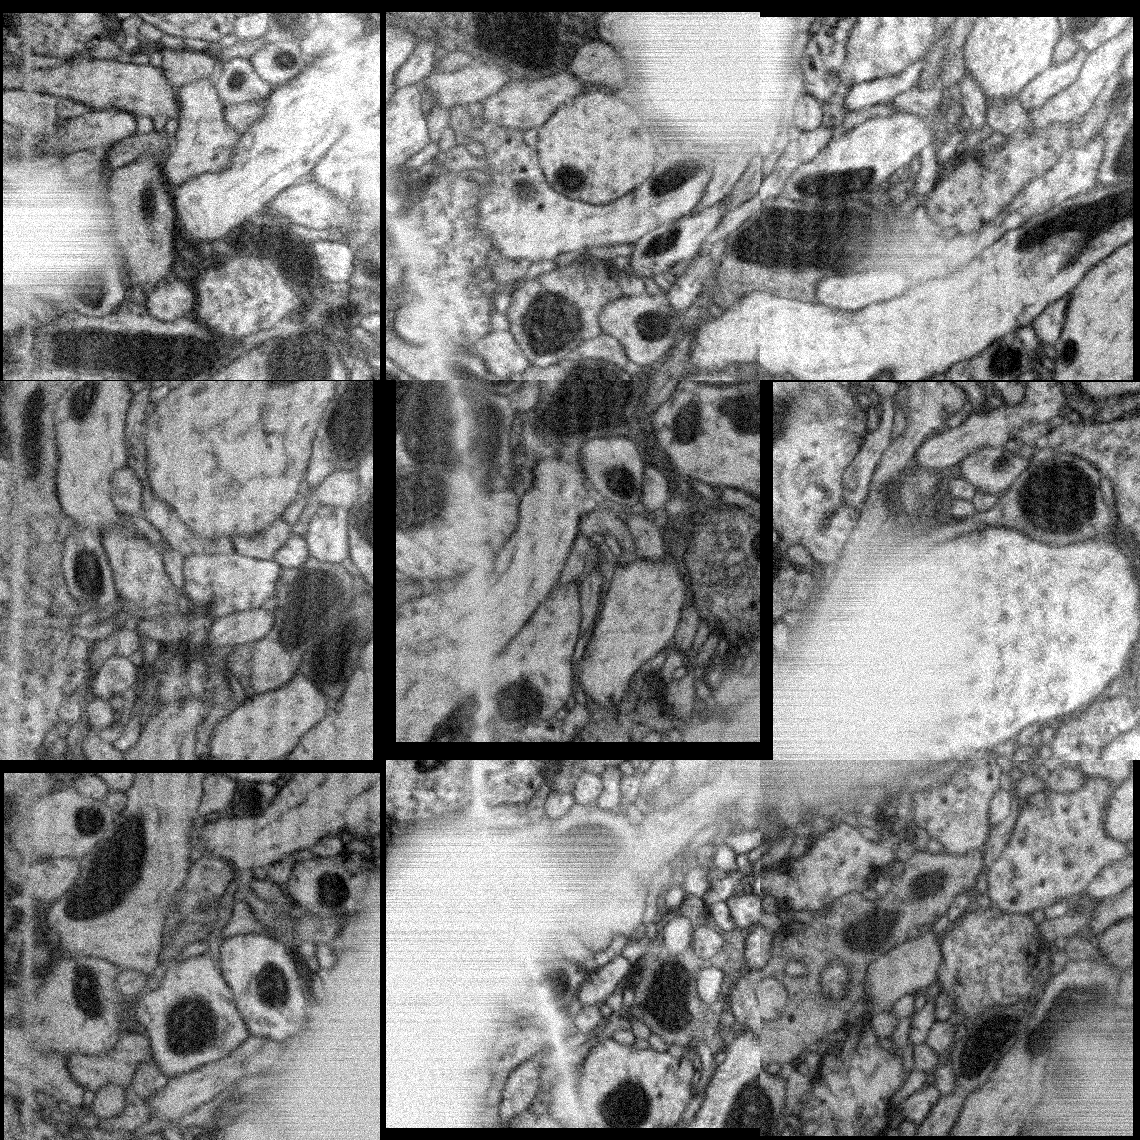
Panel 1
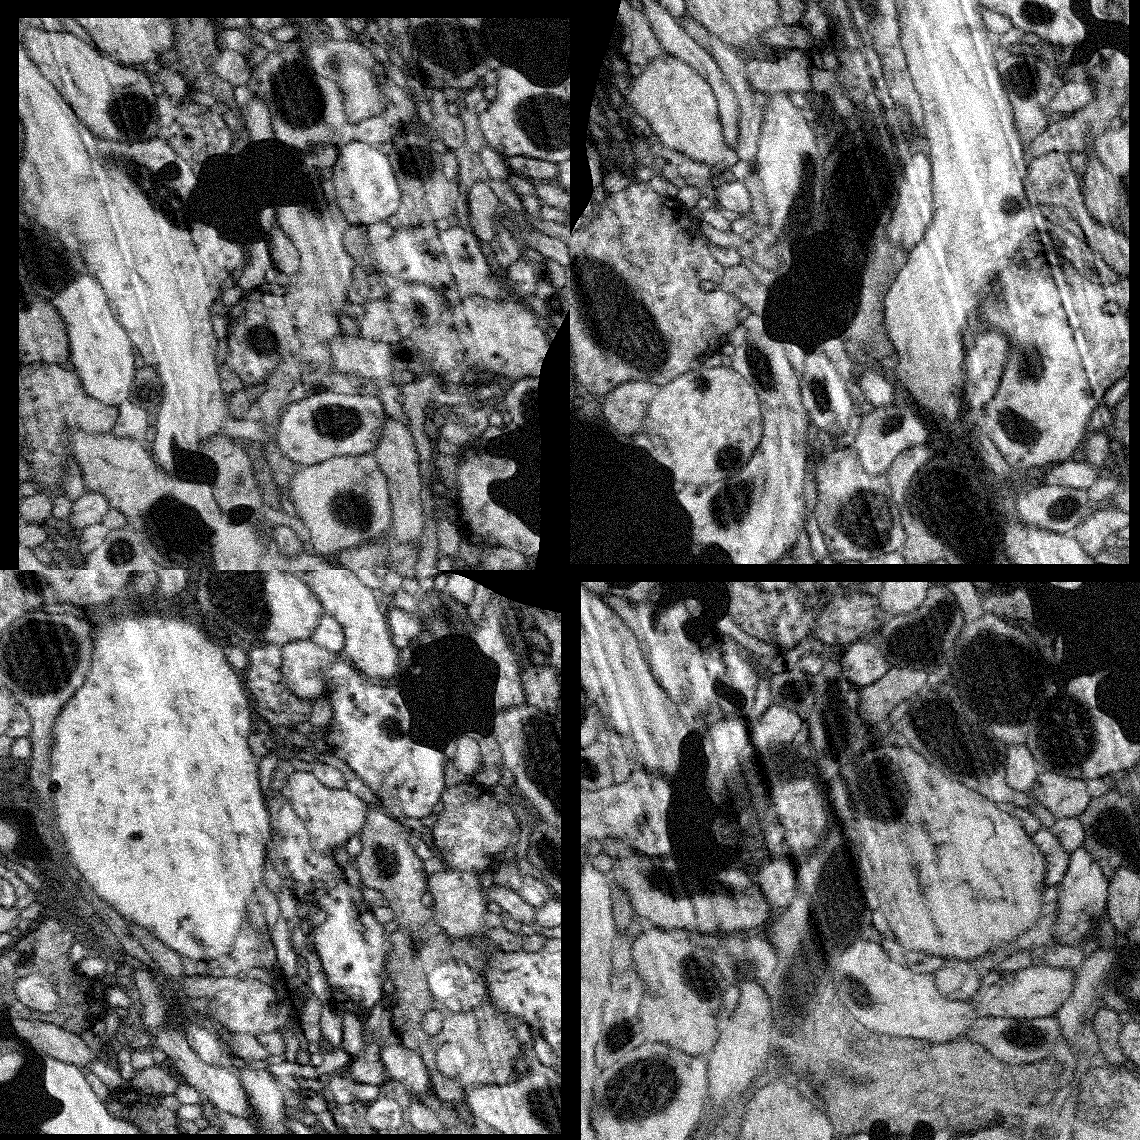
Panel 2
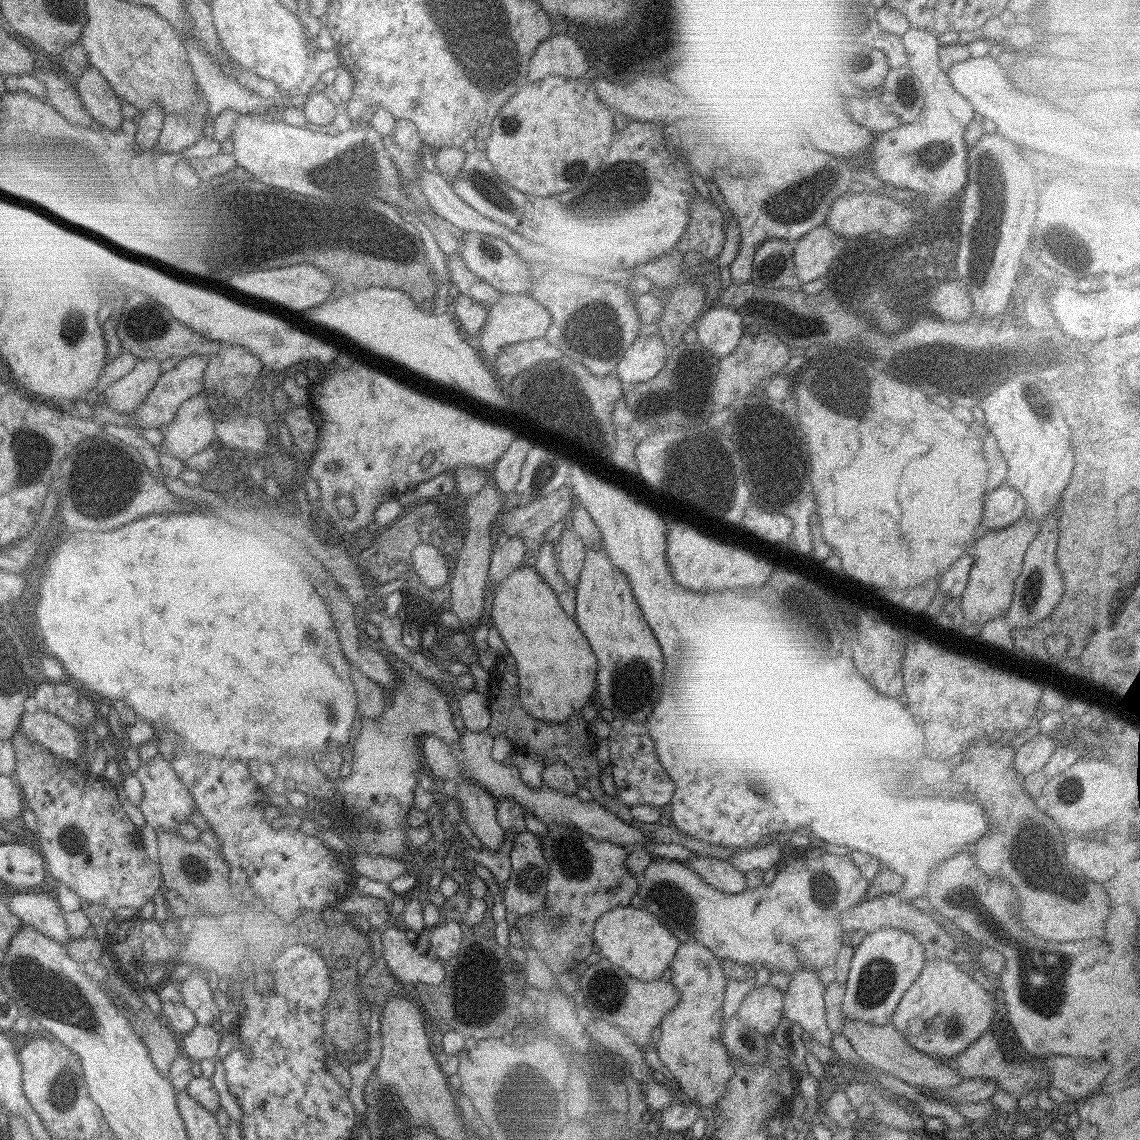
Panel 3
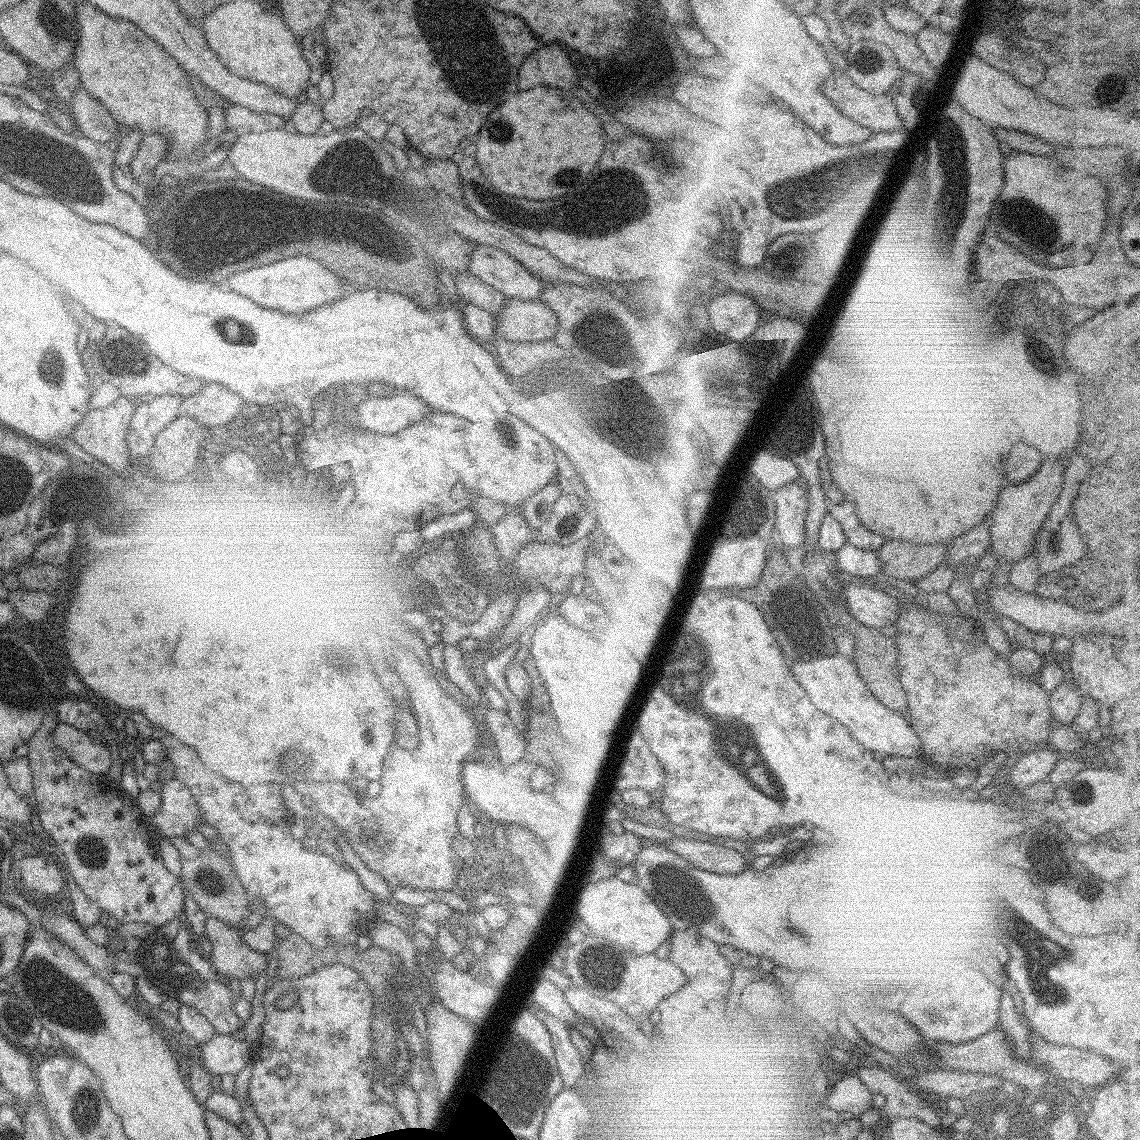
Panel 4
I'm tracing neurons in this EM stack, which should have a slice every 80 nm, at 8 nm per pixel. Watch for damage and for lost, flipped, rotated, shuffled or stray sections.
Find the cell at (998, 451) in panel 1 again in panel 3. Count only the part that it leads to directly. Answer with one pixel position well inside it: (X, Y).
(195, 427)

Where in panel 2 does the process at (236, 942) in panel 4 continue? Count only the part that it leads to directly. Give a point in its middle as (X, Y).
(459, 905)

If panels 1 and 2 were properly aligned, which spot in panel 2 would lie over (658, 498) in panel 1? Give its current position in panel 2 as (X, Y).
(1086, 477)

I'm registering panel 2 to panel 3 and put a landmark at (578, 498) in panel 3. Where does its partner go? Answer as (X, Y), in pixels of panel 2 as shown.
(1084, 547)

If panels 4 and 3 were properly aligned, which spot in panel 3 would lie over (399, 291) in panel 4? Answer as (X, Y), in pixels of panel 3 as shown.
(403, 294)

